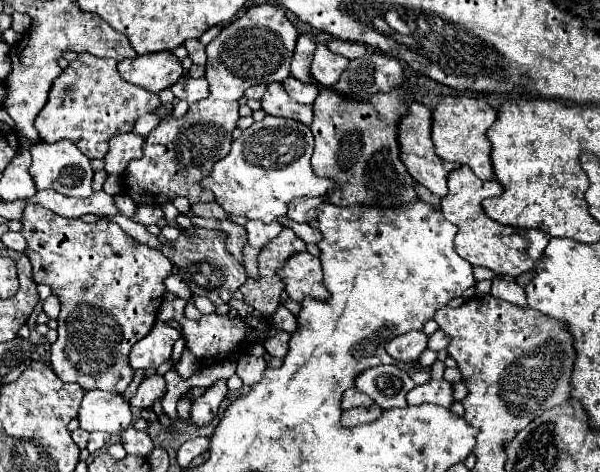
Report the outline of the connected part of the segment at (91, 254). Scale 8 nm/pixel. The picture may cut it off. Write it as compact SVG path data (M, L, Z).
M29 203L21 217L21 235L27 241L25 255L33 265L33 283L47 283L53 295L61 301L63 311L57 317L59 339L51 345L51 367L61 381L77 383L85 391L101 389L123 393L133 381L133 369L129 367L131 347L143 339L163 303L165 279L171 275L173 263L161 255L161 251L141 245L131 235L127 235L115 221L99 219L95 223L85 223L81 219L69 219L45 209L41 205Z

